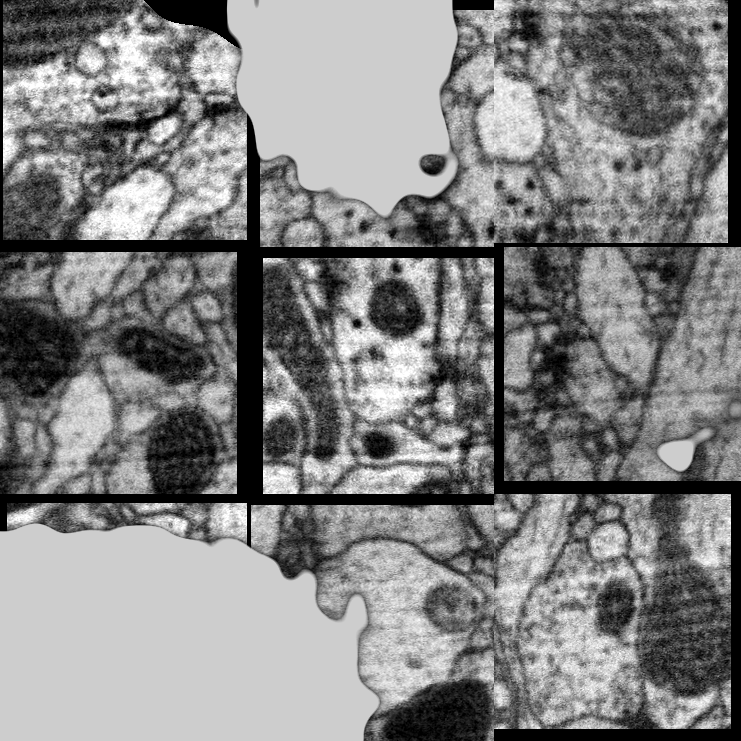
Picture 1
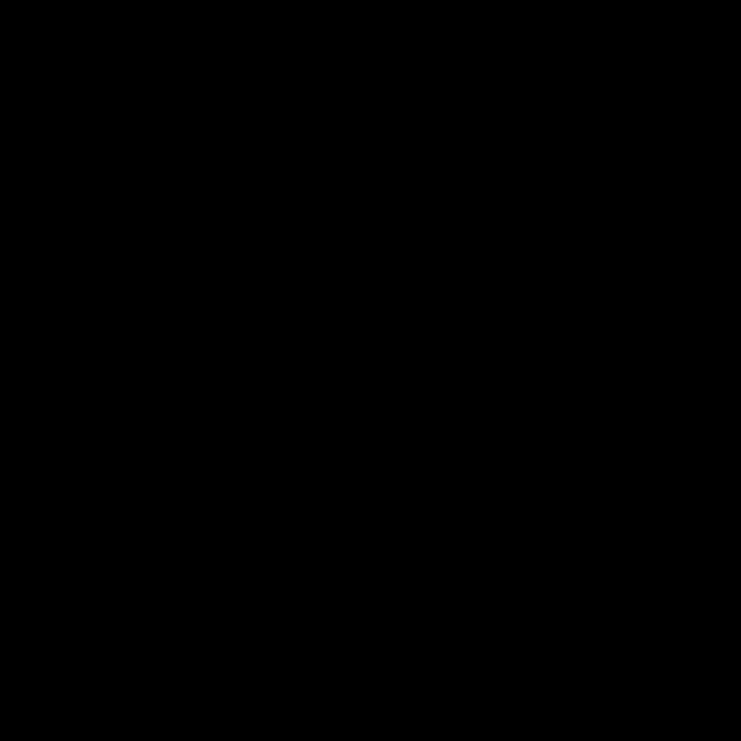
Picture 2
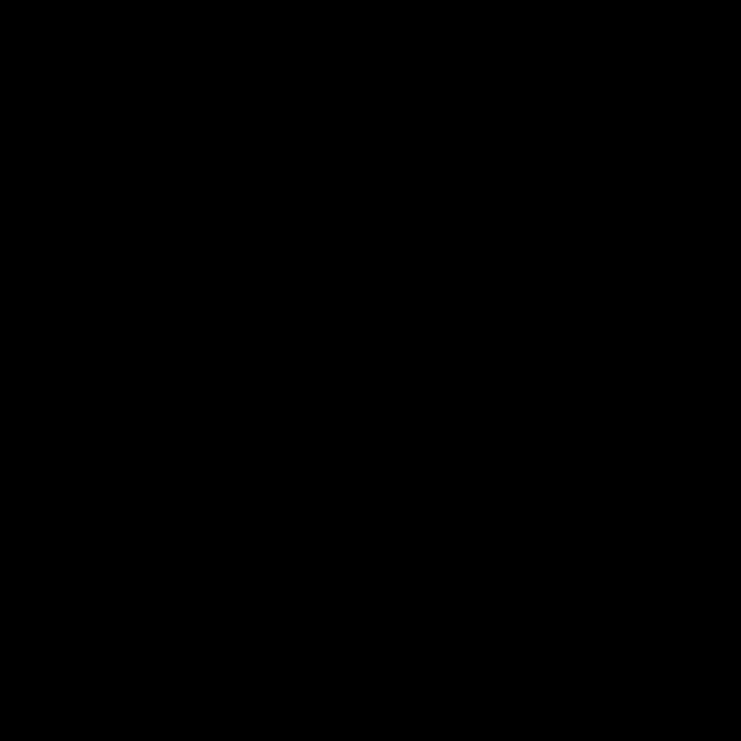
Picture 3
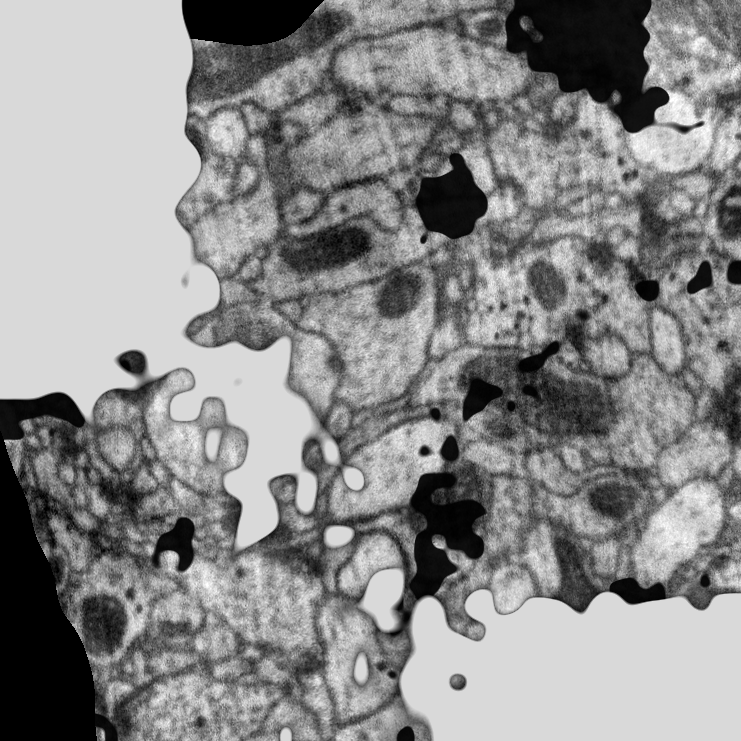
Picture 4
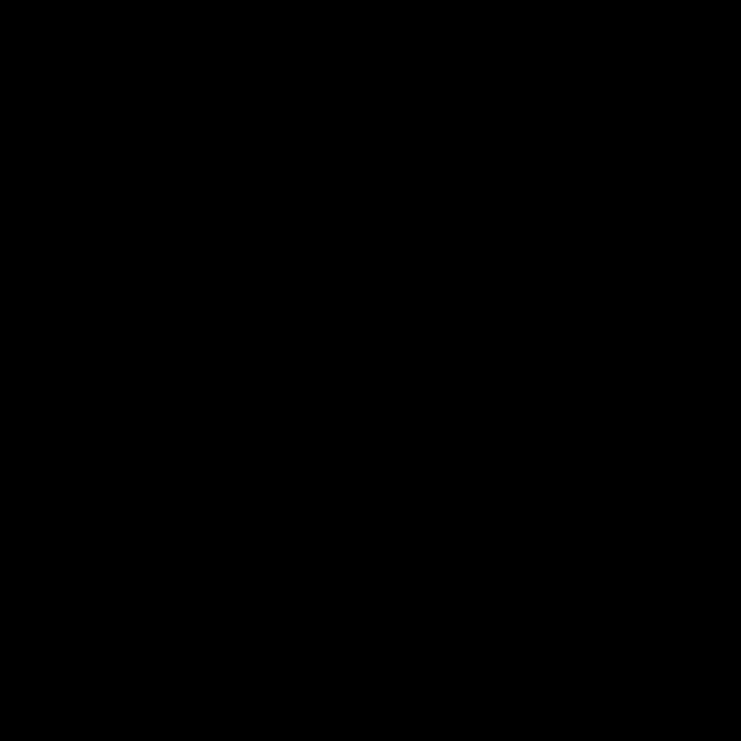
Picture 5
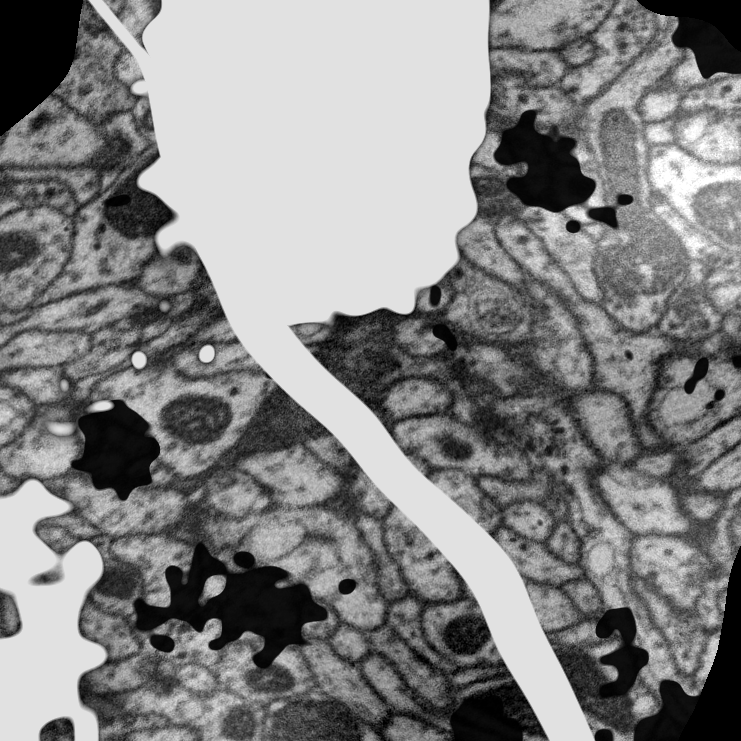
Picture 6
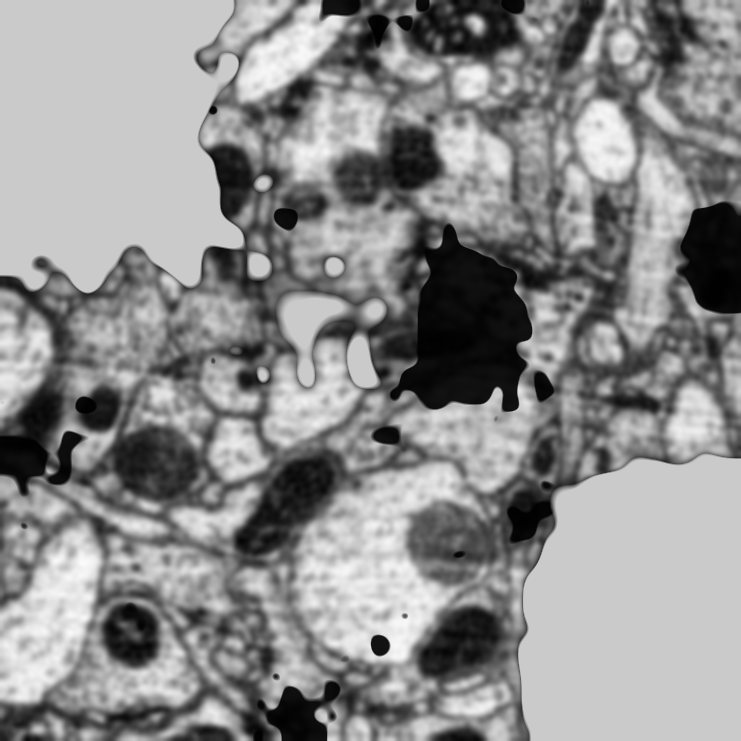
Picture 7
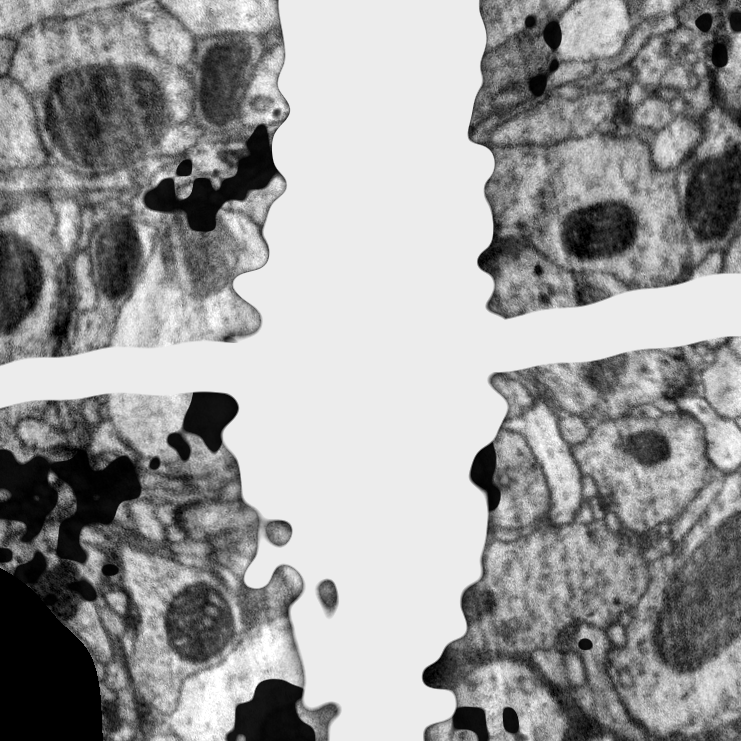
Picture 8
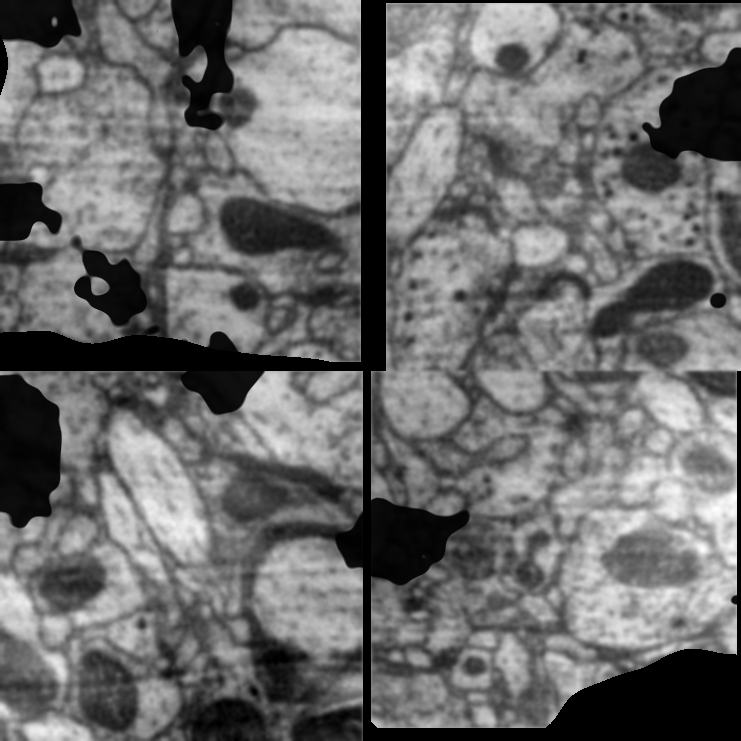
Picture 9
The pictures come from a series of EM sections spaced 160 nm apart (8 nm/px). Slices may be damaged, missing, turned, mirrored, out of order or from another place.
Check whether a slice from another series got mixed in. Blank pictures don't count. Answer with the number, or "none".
6

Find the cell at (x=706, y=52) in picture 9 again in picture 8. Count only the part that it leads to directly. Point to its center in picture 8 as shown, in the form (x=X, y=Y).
(x=671, y=145)

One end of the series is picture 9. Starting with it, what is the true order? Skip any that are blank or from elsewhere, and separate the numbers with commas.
9, 1, 4, 7, 8

